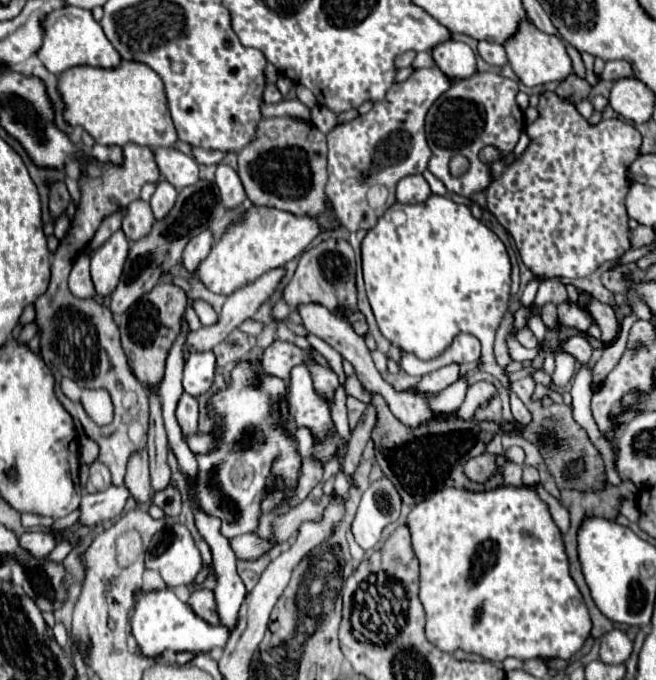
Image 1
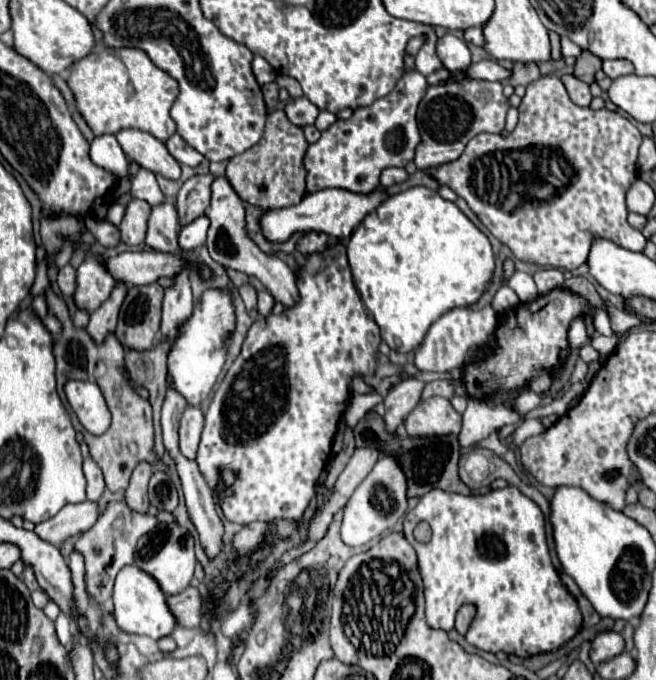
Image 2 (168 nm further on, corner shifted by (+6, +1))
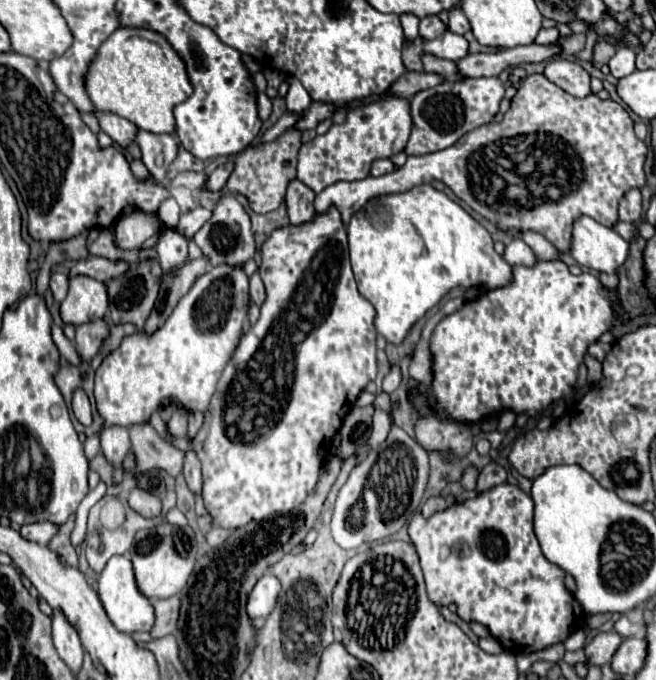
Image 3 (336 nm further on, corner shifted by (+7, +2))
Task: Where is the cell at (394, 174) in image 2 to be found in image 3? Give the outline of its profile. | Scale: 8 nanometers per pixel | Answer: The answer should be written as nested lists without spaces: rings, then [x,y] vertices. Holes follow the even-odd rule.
[[[378,159],[378,161],[372,163],[372,171],[370,171],[370,175],[380,177],[380,175],[384,175],[384,173],[392,173],[394,169],[396,169],[396,167],[392,165],[390,159]]]

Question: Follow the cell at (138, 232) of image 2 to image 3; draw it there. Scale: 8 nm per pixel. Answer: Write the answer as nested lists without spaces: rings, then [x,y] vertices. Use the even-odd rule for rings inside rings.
[[[136,209],[130,217],[118,219],[116,245],[120,249],[138,249],[146,239],[160,231],[160,219],[156,213]]]

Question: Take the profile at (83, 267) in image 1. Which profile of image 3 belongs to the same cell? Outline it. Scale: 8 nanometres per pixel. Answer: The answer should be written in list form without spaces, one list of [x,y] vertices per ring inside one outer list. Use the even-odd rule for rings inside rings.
[[[56,271],[50,277],[50,289],[52,289],[52,295],[56,301],[64,301],[64,297],[68,293],[68,281],[70,281],[70,277],[66,273],[60,273],[60,271]]]

